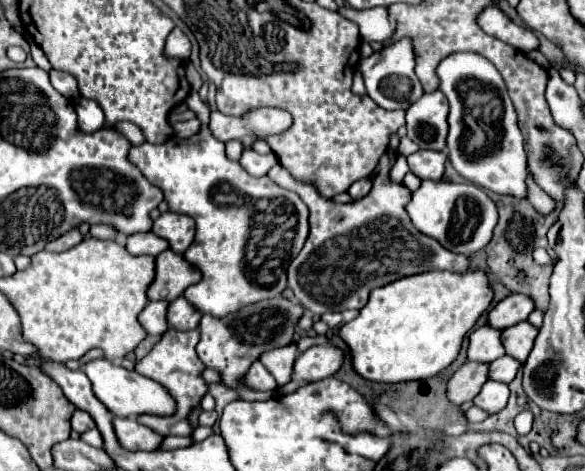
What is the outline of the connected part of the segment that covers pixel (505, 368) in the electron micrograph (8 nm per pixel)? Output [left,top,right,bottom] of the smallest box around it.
[489,355,521,383]

